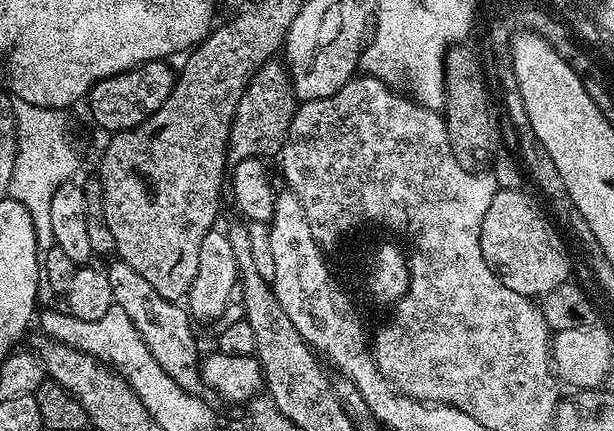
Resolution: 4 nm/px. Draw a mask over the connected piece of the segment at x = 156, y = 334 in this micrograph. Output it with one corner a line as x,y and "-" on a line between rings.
119,258
113,260
106,271
115,307
126,310
138,334
142,334
142,342
146,342
150,354
154,354
154,362
158,362
158,366
162,366
162,370
166,370
166,374
170,374
170,378
182,386
182,390
200,396
206,388
202,379
202,351
196,345
196,332
192,329
194,320
187,307
183,303
162,298
162,294
158,294
158,290
154,290
154,286
150,286
150,282
146,282
146,278
142,278
142,274
138,274
138,270
130,267
126,261

